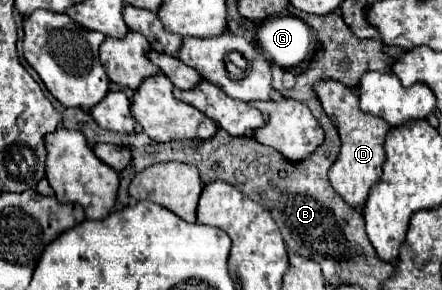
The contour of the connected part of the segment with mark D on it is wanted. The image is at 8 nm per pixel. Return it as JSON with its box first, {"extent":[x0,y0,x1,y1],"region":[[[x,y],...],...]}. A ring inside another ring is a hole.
{"extent":[314,80,392,208],"region":[[[322,80],[314,84],[314,90],[322,102],[324,112],[328,114],[328,118],[334,122],[336,130],[340,132],[340,154],[334,162],[334,166],[328,172],[330,184],[332,188],[354,208],[362,208],[370,188],[380,180],[382,176],[382,166],[386,160],[384,154],[384,138],[390,132],[392,126],[388,126],[388,122],[384,122],[378,116],[372,114],[364,114],[358,106],[358,96],[354,94],[354,90],[346,88],[344,84],[336,82],[336,80]]]}

